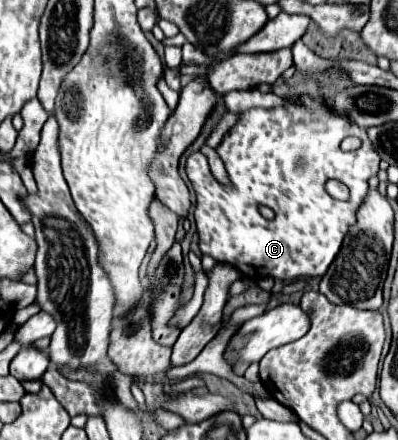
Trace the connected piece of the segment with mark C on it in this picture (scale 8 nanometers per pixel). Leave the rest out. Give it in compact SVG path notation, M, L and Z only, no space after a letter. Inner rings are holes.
M305 93L293 105L277 109L253 107L253 111L243 111L237 117L237 123L225 133L219 147L215 147L217 155L225 163L233 187L223 187L213 179L205 155L193 153L187 157L185 173L197 195L195 223L201 253L211 255L219 263L233 265L243 277L257 281L263 277L281 281L299 277L323 277L327 267L339 253L349 225L355 223L355 213L367 193L369 177L377 175L379 171L381 159L373 149L373 143L367 139L367 131L363 127L357 127L357 123L349 123L345 115L337 115L337 111L333 111L333 105L329 105L327 101L313 99ZM349 135L359 137L363 145L357 151L345 153L339 149L339 143ZM329 179L337 179L349 187L347 201L337 201L327 195L325 183ZM259 205L271 207L275 211L275 219L267 221L265 217L261 217L257 209Z

